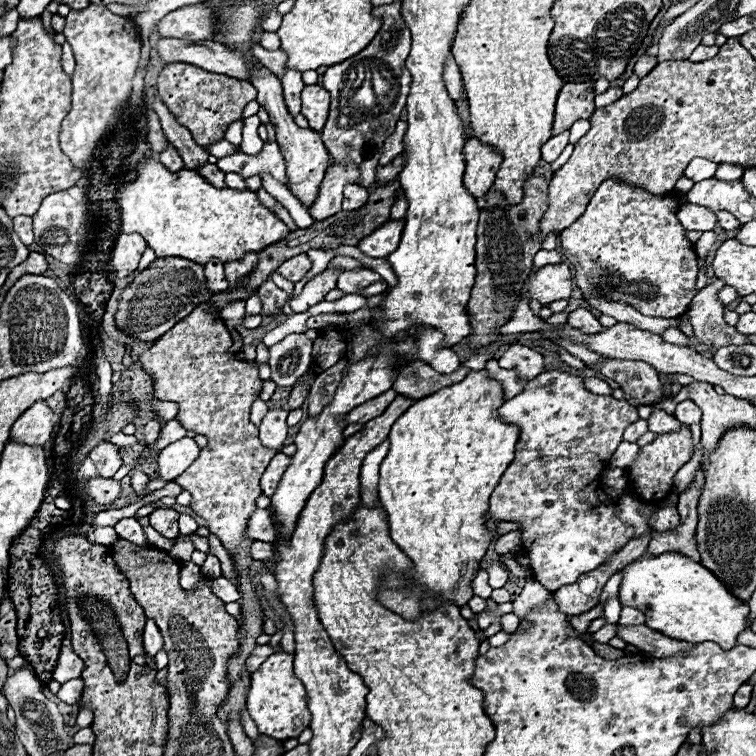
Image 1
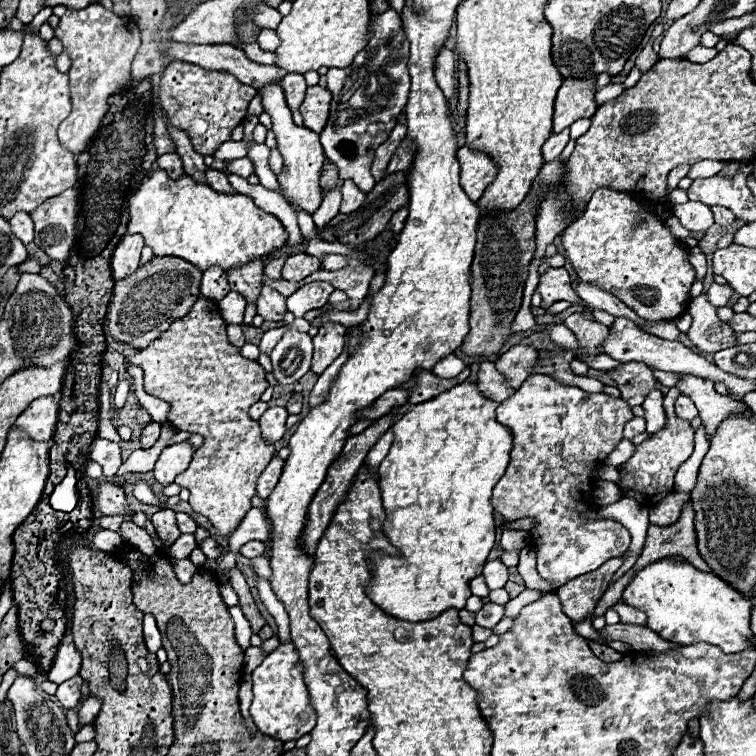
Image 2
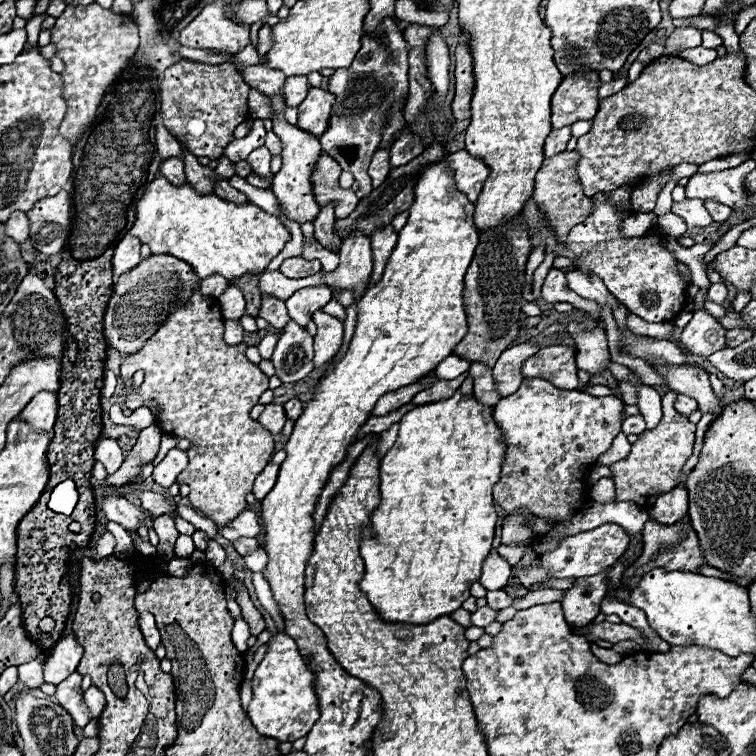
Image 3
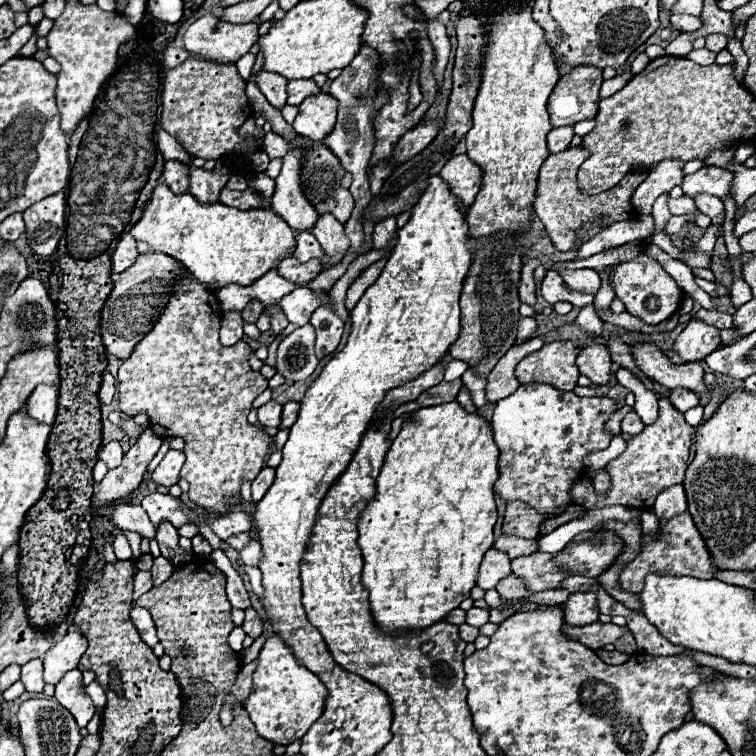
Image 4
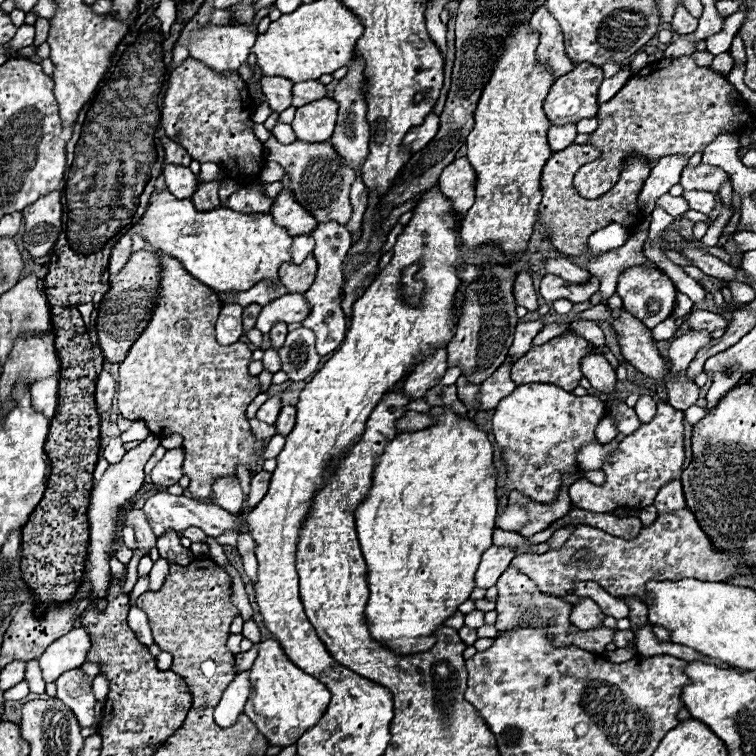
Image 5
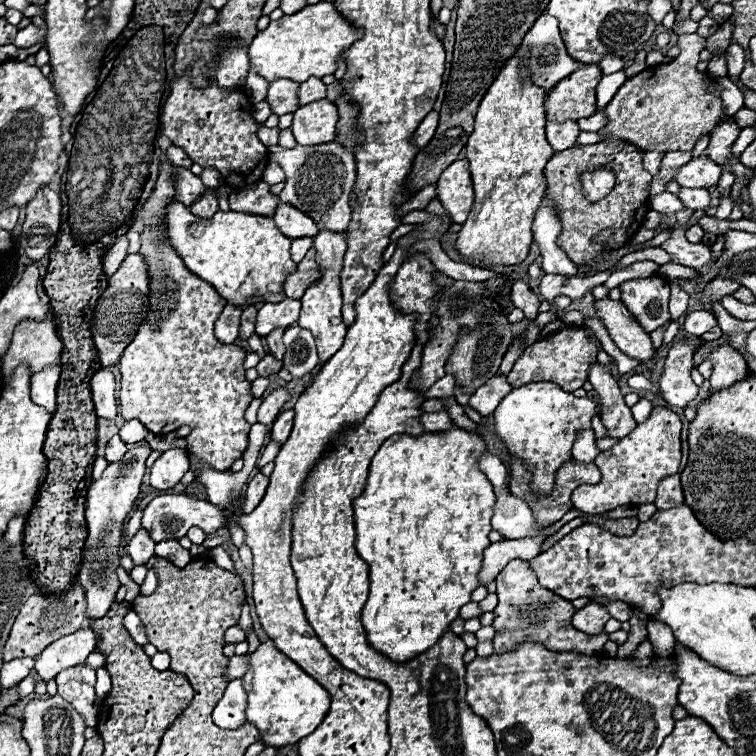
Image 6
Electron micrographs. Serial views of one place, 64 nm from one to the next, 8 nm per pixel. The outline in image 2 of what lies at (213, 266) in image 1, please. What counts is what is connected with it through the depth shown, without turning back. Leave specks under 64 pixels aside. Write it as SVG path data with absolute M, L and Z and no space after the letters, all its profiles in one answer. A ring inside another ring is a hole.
M218 266L208 268L202 276L202 294L206 298L212 298L212 300L222 300L230 292L224 276L226 274L222 272L222 268L218 268Z

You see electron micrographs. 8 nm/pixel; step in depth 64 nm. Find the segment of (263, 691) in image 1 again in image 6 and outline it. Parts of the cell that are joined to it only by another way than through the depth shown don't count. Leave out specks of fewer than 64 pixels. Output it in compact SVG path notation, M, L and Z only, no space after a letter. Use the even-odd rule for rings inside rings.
M272 640L260 644L252 654L244 682L248 694L246 720L260 730L262 742L266 746L280 748L296 744L302 736L314 732L330 708L330 694L286 654L282 654Z

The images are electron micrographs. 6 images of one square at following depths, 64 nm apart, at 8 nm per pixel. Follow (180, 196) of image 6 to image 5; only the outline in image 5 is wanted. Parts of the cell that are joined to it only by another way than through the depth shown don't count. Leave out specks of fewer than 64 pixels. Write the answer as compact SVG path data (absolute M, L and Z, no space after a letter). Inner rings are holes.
M166 164L162 176L164 176L164 180L166 180L168 190L170 190L174 196L180 196L180 198L188 196L188 198L192 198L192 194L196 192L196 176L194 176L192 170L186 168L186 166Z

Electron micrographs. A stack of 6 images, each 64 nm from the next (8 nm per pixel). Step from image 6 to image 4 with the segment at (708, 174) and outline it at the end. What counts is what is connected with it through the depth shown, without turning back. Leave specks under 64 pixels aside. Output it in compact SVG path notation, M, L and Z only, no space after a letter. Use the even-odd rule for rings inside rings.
M700 168L698 172L684 176L682 190L686 196L696 196L696 194L710 194L716 198L726 198L732 196L732 182L734 182L734 172L724 170L724 168Z

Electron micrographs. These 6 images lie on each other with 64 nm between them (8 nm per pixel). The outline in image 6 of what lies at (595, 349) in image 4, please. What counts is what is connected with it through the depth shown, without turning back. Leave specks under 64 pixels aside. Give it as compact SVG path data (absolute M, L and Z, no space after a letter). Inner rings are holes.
M592 362L588 382L592 382L594 390L600 394L600 418L604 420L610 438L628 436L638 422L634 420L632 410L624 404L624 396L620 394L614 376L600 362Z

